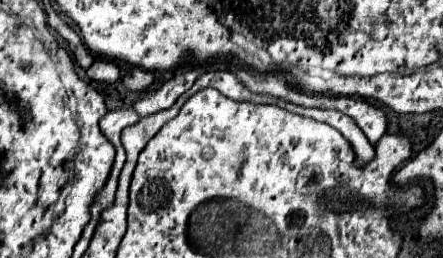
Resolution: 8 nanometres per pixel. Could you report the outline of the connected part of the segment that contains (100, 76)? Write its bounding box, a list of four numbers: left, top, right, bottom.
[86,59,118,83]

